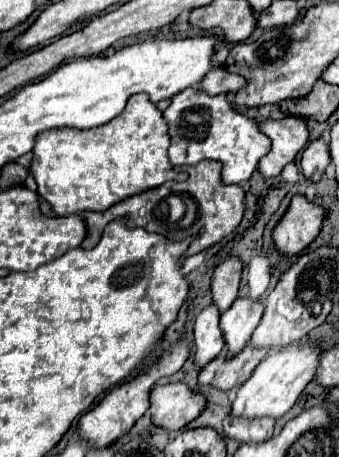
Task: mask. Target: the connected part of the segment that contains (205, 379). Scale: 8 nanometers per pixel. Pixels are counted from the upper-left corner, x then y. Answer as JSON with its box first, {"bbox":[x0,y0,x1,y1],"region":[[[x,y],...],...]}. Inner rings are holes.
{"bbox":[199,346,269,390],"region":[[[245,346],[245,350],[231,360],[225,360],[225,352],[221,352],[219,358],[209,362],[201,370],[199,384],[215,386],[219,390],[231,390],[235,386],[241,386],[245,380],[249,380],[255,366],[265,358],[267,352],[269,350],[257,350],[257,348]]]}

